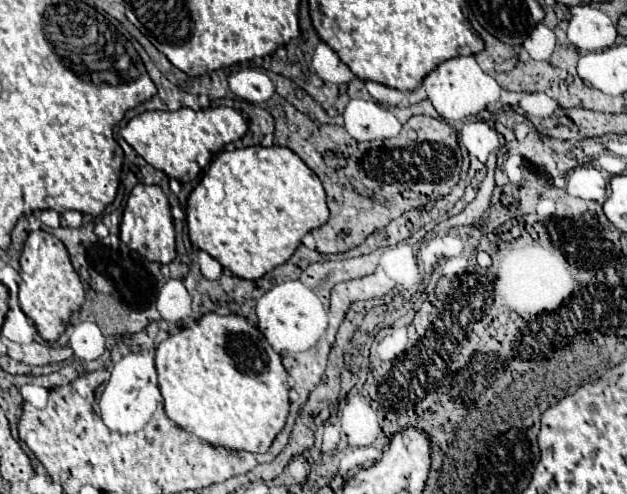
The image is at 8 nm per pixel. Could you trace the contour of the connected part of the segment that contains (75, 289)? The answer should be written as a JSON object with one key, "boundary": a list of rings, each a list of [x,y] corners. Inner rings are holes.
{"boundary":[[[44,230],[30,232],[20,256],[20,268],[20,308],[34,322],[38,334],[46,342],[54,342],[66,330],[72,312],[84,304],[82,282],[70,264],[64,244]]]}

